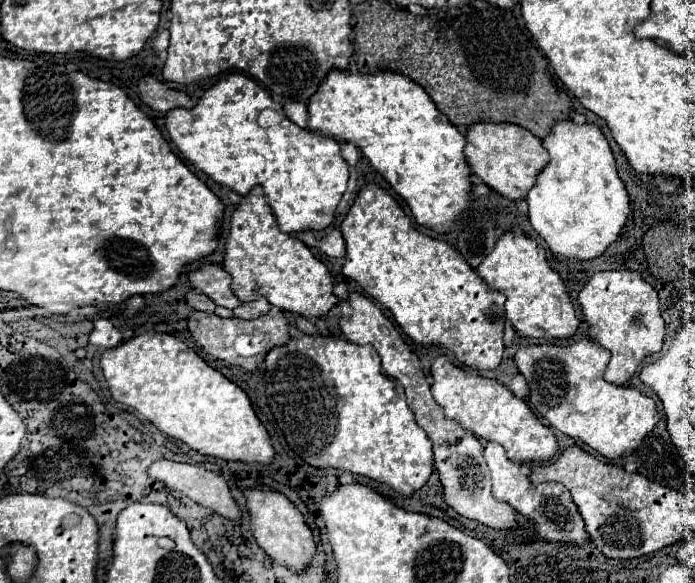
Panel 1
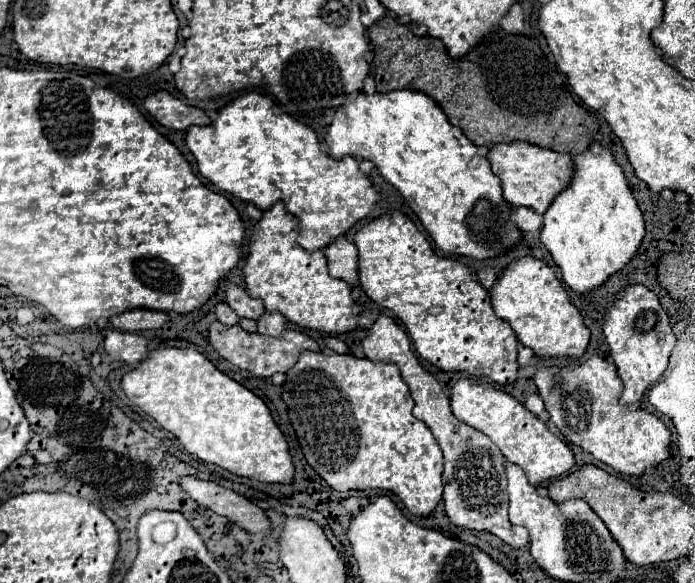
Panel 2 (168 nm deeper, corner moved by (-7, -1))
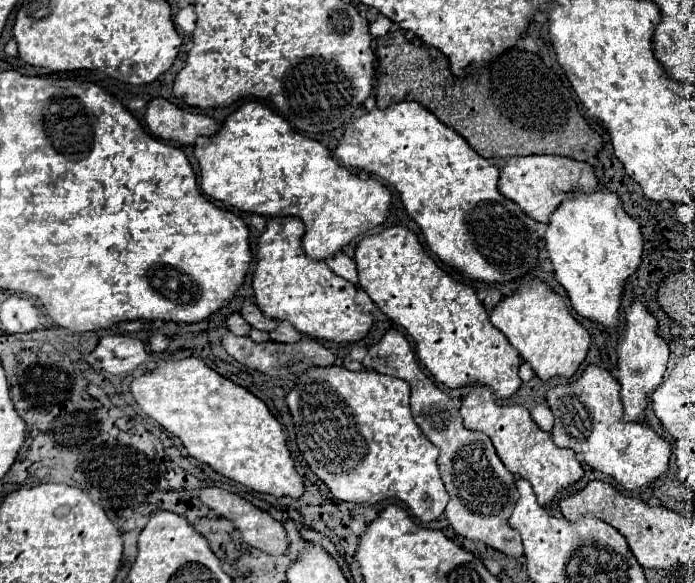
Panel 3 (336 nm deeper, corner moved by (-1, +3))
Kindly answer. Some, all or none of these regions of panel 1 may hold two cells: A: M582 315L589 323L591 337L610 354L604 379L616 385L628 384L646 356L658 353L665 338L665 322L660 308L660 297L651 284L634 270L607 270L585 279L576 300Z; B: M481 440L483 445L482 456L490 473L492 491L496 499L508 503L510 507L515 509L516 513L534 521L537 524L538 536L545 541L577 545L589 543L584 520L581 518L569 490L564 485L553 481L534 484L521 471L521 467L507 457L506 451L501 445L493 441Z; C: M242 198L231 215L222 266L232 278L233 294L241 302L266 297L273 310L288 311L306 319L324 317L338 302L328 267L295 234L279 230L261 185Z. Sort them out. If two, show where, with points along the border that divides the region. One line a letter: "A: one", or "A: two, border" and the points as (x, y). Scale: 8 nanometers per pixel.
A: one
B: one
C: one

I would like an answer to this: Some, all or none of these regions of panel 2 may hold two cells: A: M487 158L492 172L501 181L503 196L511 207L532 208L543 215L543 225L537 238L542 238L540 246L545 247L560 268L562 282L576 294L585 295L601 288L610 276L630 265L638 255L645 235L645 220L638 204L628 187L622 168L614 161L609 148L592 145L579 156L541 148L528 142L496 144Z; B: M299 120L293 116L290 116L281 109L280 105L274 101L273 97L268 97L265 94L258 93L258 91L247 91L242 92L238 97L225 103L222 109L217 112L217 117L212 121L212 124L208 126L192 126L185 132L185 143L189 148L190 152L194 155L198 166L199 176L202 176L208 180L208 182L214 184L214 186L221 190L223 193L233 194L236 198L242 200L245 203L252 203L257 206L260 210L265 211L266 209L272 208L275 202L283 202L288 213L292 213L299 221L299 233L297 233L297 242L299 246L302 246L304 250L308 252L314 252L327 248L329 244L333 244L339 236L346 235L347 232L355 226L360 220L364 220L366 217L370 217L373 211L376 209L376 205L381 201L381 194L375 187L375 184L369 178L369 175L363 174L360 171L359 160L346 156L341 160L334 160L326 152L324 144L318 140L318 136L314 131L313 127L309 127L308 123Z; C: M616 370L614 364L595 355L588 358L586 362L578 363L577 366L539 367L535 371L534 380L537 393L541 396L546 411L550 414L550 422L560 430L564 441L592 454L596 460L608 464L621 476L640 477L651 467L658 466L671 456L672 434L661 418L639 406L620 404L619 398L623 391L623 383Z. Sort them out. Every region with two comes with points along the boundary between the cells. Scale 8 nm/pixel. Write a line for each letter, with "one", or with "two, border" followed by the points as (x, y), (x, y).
A: two, border (573, 157), (573, 176), (571, 181), (549, 204), (543, 214)
B: one
C: one

